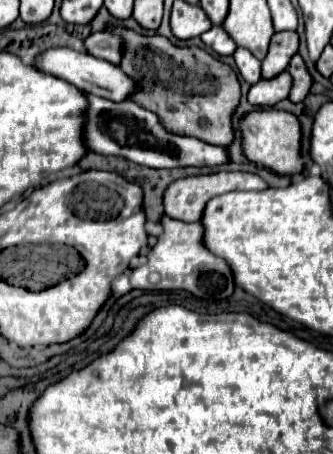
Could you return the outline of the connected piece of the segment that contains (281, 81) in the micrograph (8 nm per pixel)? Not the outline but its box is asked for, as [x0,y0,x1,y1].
[248,71,292,107]

